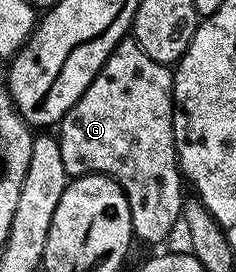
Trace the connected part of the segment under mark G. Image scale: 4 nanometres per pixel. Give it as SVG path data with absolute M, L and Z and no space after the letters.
M126 38L117 43L79 102L71 106L59 125L57 141L66 177L97 173L117 180L130 203L133 235L138 241L146 240L149 244L167 239L183 216L183 173L177 162L177 147L173 137L174 111L173 72L166 65L155 62L155 58L147 58L147 54L143 54L132 38Z

